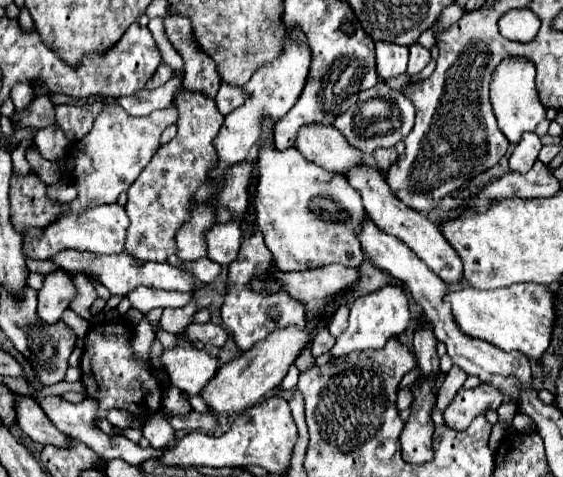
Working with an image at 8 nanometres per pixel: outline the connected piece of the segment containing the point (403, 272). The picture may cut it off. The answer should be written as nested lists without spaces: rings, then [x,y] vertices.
[[[368,219],[364,221],[364,229],[360,233],[360,243],[362,243],[364,253],[370,255],[374,265],[378,265],[386,273],[390,273],[392,277],[402,281],[402,285],[410,293],[410,297],[422,307],[426,319],[432,321],[436,339],[446,345],[448,355],[452,357],[454,365],[462,367],[468,375],[480,377],[480,381],[490,381],[494,387],[508,393],[512,397],[512,401],[518,401],[520,387],[530,387],[532,385],[528,357],[524,357],[518,351],[506,353],[506,351],[502,351],[502,349],[498,349],[498,347],[494,347],[494,345],[490,345],[482,339],[474,339],[474,337],[468,337],[466,333],[462,333],[460,327],[456,325],[454,317],[452,317],[450,305],[444,301],[444,295],[446,295],[444,281],[436,273],[426,269],[426,263],[420,261],[418,255],[406,243],[398,241],[396,237],[390,237],[388,233],[380,233],[380,229],[374,223],[370,223]]]

